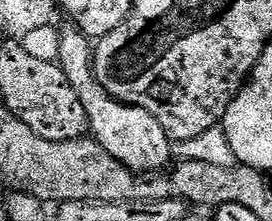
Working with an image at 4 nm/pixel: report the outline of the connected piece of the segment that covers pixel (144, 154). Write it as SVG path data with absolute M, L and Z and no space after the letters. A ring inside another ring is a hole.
M78 28L70 29L62 31L57 65L65 72L69 84L73 84L81 104L85 104L87 125L95 141L105 148L105 152L109 152L109 156L113 156L113 160L125 164L125 168L136 170L139 174L162 171L173 158L172 141L167 136L166 125L145 112L145 108L119 102L111 94L105 93L95 80L92 39Z

